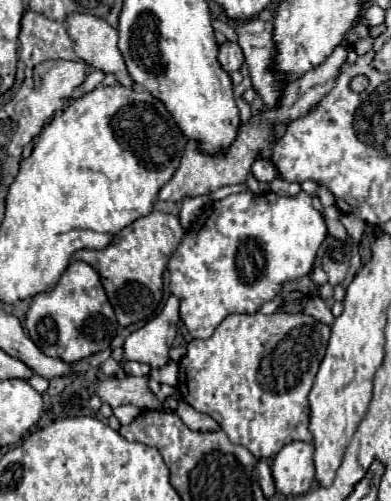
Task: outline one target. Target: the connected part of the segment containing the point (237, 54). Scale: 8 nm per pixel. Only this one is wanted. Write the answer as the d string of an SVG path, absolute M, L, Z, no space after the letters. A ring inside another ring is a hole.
M223 43L219 45L219 65L227 71L233 73L241 67L243 63L243 51L237 43Z

